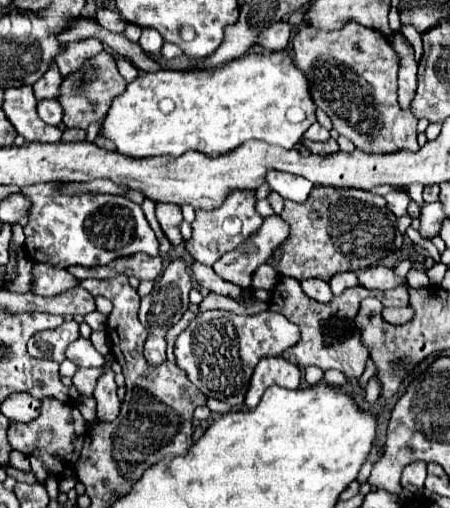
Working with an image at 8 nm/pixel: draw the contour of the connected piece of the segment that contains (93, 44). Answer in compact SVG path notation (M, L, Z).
M96 38L67 42L65 48L61 50L61 56L57 56L57 66L59 66L61 74L67 76L67 74L71 74L71 70L75 70L75 68L79 70L85 58L91 58L101 50L103 50L103 44Z

